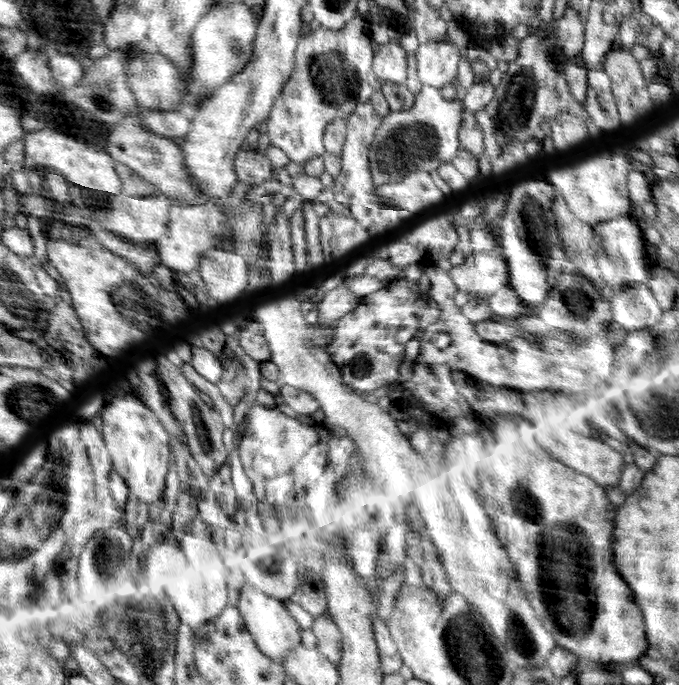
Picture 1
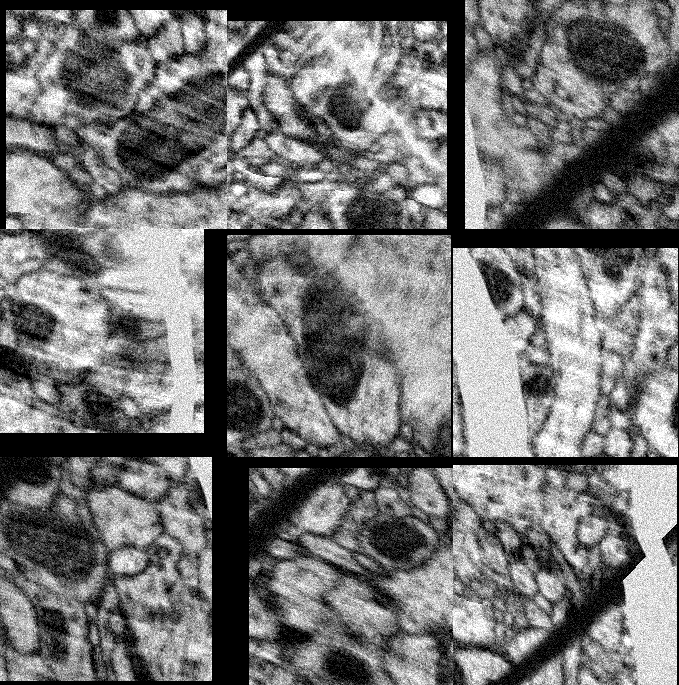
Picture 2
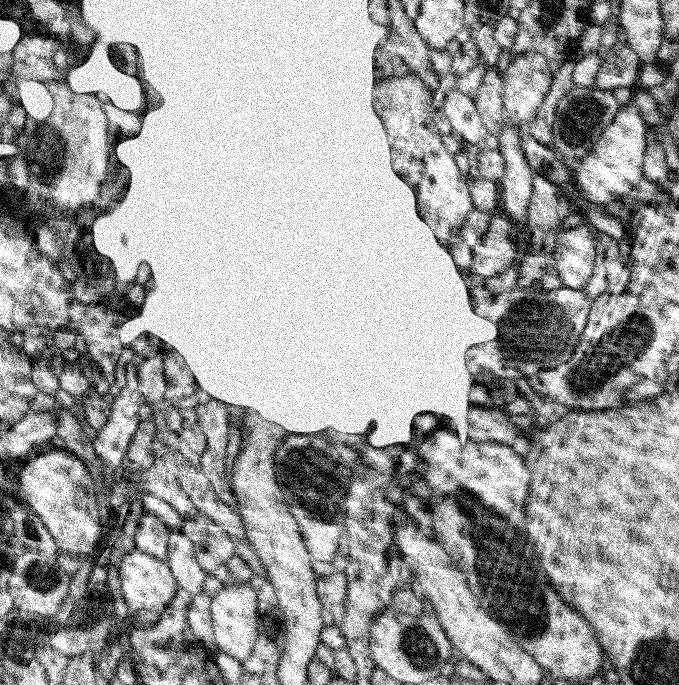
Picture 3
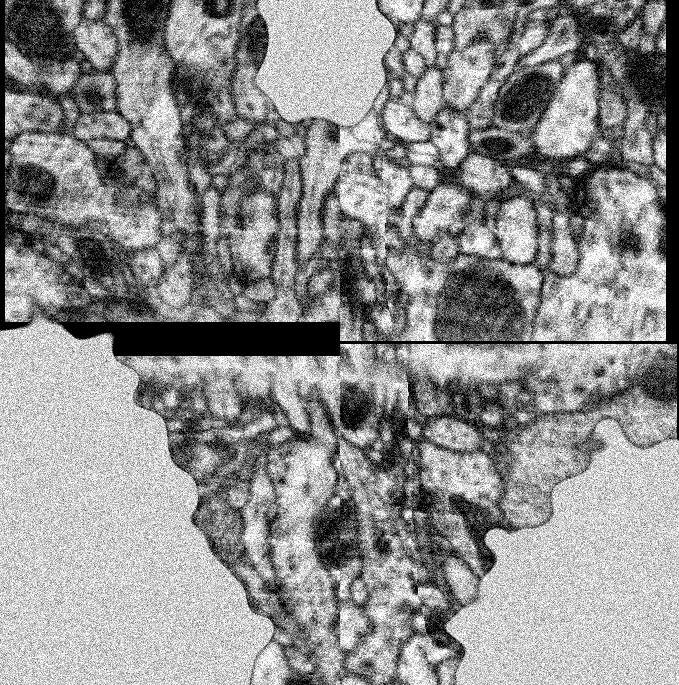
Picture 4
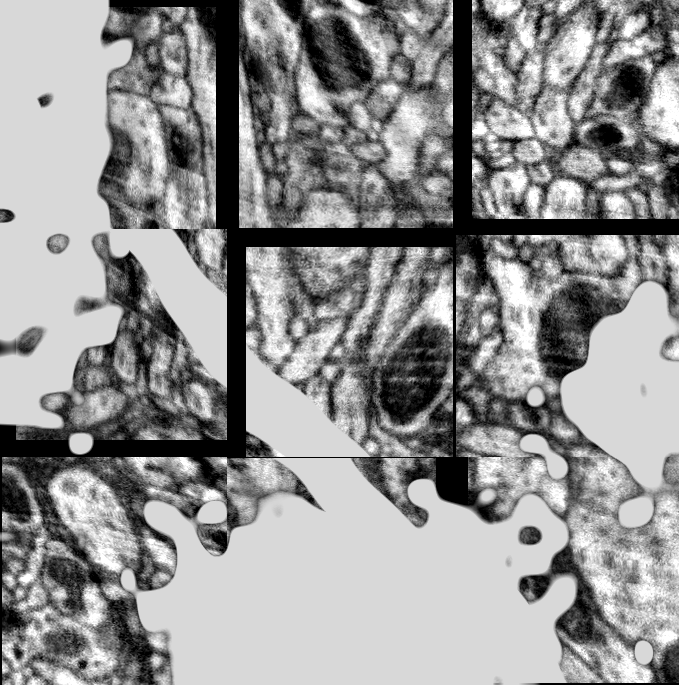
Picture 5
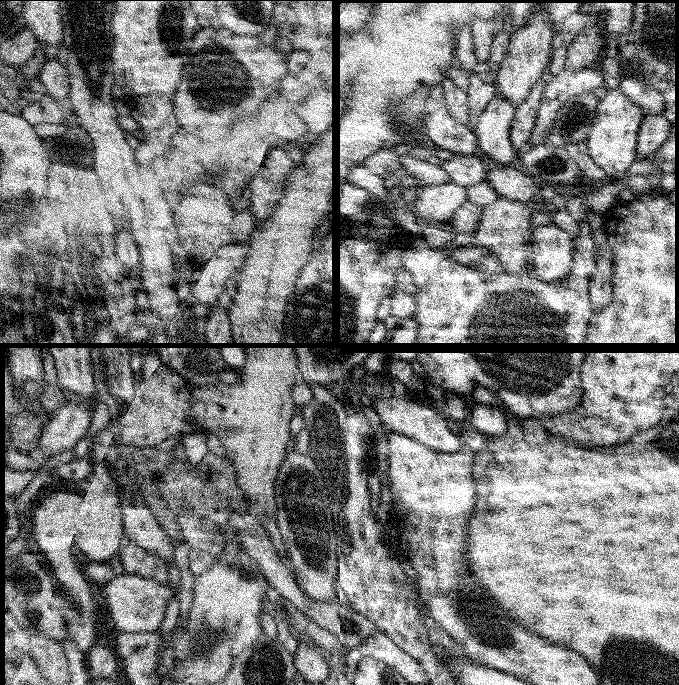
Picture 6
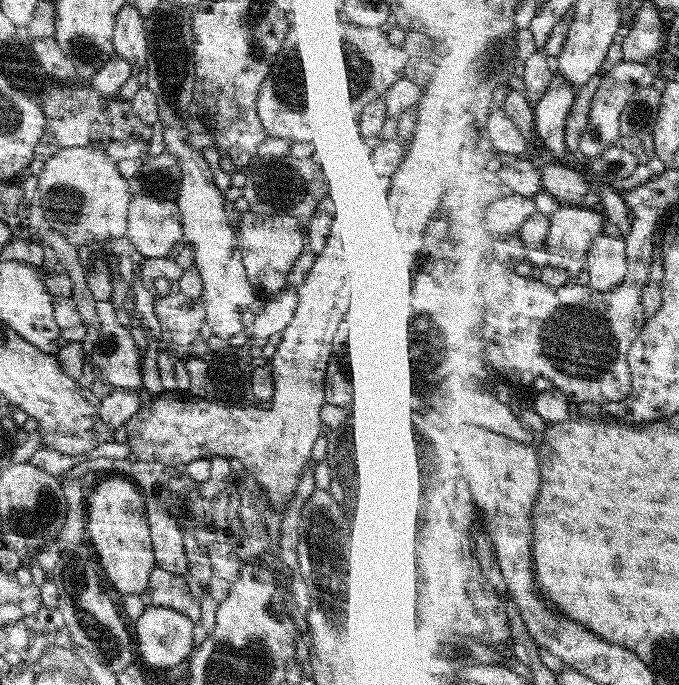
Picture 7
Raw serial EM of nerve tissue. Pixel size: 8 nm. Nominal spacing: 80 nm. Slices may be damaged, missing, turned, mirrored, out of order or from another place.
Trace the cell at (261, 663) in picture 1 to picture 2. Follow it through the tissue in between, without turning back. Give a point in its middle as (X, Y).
(171, 626)

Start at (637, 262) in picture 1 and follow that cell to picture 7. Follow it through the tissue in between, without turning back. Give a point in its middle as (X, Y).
(606, 259)

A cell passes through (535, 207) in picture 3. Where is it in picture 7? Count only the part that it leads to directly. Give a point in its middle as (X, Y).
(567, 185)

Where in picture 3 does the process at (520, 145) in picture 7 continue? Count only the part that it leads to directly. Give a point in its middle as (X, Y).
(462, 113)

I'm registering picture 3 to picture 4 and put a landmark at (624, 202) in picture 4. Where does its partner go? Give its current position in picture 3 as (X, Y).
(670, 234)

